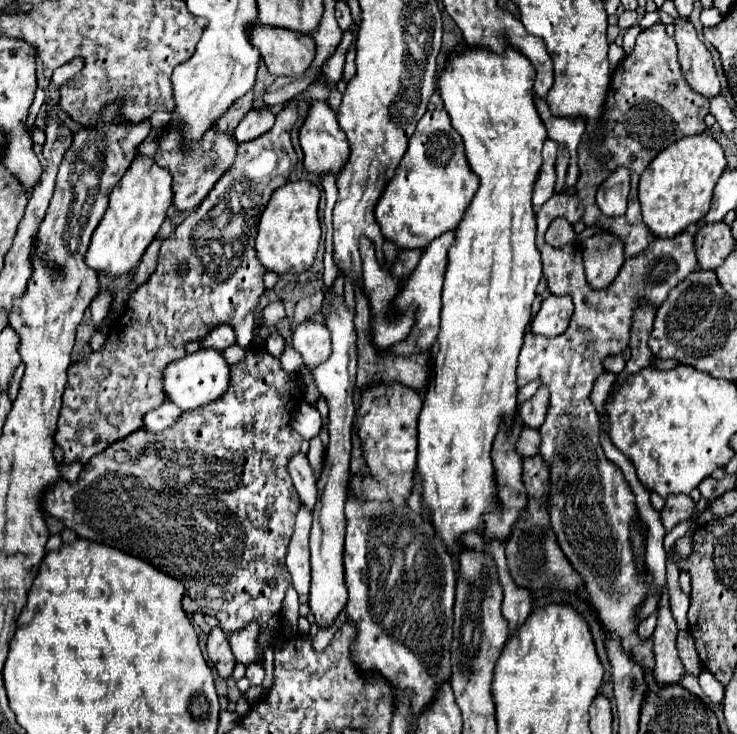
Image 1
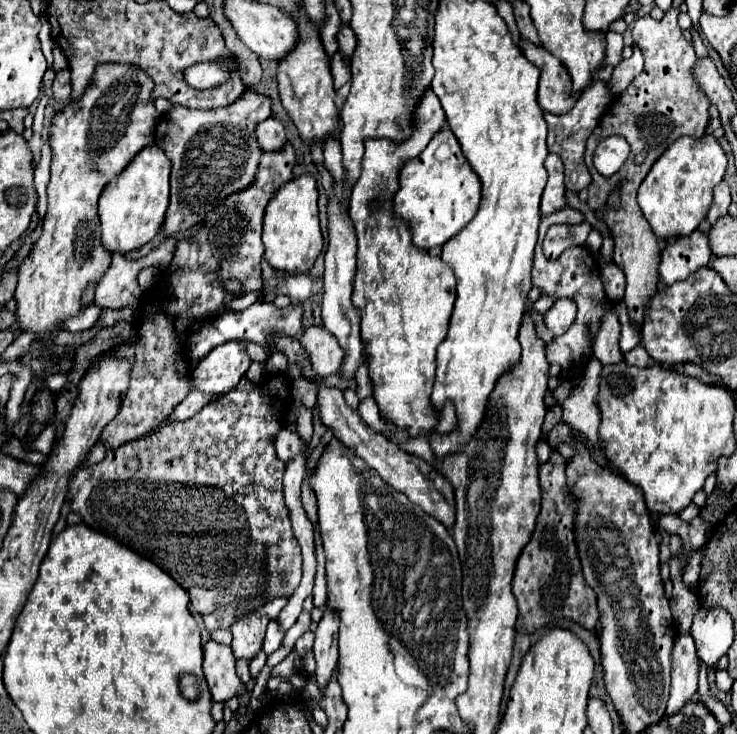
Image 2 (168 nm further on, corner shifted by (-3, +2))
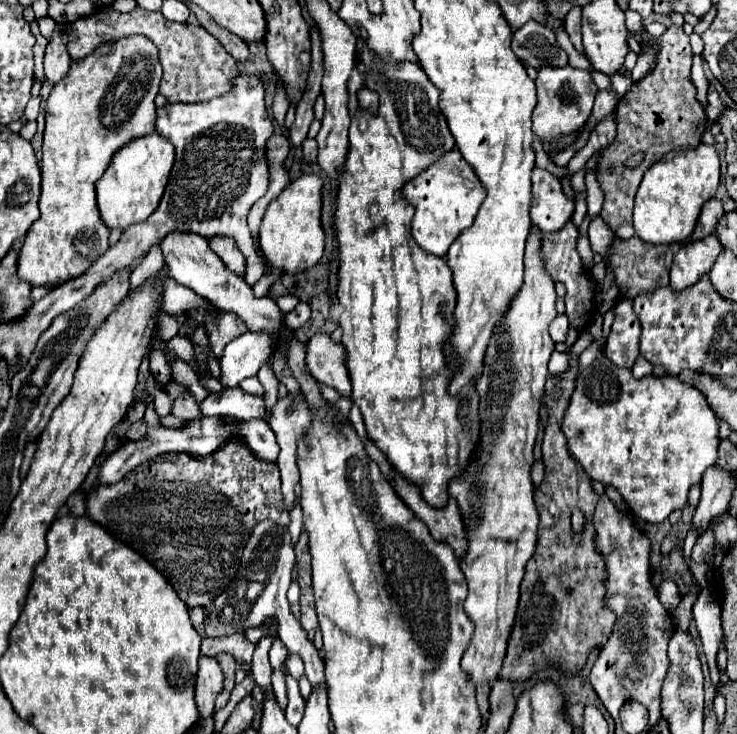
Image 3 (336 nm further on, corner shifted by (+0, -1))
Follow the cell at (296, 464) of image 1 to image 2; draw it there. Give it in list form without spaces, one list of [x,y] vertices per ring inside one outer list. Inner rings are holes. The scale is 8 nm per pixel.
[[[284,428],[278,432],[278,436],[274,438],[274,446],[282,462],[290,462],[292,458],[296,458],[296,454],[304,452],[304,440],[296,434],[296,430],[290,430],[290,428]]]

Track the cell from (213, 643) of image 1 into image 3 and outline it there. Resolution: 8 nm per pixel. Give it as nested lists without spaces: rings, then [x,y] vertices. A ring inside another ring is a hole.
[[[215,657],[199,659],[199,673],[195,679],[195,703],[199,707],[199,715],[211,717],[215,707],[215,697],[223,689],[223,673]]]

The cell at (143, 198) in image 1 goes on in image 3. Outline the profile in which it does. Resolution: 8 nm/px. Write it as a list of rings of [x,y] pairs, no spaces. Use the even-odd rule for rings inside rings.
[[[157,131],[125,145],[125,149],[119,149],[113,155],[113,161],[109,163],[109,169],[105,171],[105,175],[101,175],[101,179],[95,185],[97,205],[105,225],[109,229],[113,227],[127,229],[137,221],[145,221],[157,209],[163,197],[173,161],[175,161],[173,143],[165,141],[165,137],[161,137]]]

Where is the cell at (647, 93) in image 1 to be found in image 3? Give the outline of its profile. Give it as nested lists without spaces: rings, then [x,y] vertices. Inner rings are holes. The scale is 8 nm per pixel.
[[[671,25],[667,33],[659,39],[653,39],[649,33],[641,35],[657,45],[655,69],[645,79],[633,83],[631,91],[619,99],[615,111],[617,137],[609,147],[603,149],[603,157],[595,169],[601,189],[605,193],[601,217],[613,231],[617,231],[619,225],[631,221],[633,197],[645,171],[675,149],[697,147],[701,143],[701,135],[707,125],[707,115],[701,103],[695,99],[695,87],[689,79],[693,59],[689,35],[683,31],[683,27],[677,25]],[[639,151],[643,153],[643,161],[635,169],[627,169],[623,163]]]

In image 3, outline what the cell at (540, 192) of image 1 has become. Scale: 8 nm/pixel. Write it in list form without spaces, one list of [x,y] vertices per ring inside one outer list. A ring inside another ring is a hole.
[[[535,167],[531,175],[533,183],[533,201],[531,201],[531,221],[547,233],[555,233],[571,219],[575,201],[563,193],[561,181],[549,171]]]

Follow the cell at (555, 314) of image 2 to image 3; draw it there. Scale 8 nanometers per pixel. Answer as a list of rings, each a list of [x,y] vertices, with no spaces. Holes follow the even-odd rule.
[[[559,315],[553,323],[551,323],[551,337],[555,343],[563,343],[565,337],[567,337],[567,331],[569,331],[569,321],[567,321],[567,315]]]

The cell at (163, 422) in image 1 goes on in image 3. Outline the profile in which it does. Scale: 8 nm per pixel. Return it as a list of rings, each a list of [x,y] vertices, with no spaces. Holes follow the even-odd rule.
[[[241,387],[223,389],[221,393],[209,393],[209,397],[199,403],[199,407],[207,417],[233,417],[239,421],[265,415],[263,399],[243,391]]]

